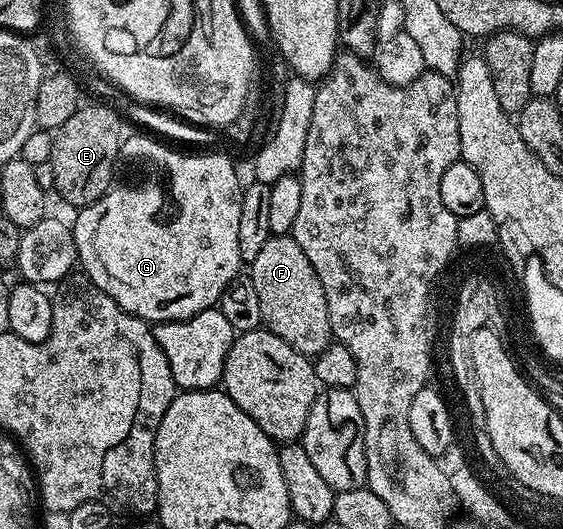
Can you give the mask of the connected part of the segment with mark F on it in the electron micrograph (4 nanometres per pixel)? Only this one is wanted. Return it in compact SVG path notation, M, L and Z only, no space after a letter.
M292 236L268 237L262 251L258 251L258 259L250 263L250 269L262 306L263 328L278 335L278 339L286 339L290 347L305 353L309 359L315 358L326 346L333 344L326 291L310 259L306 259L306 251L298 247Z

